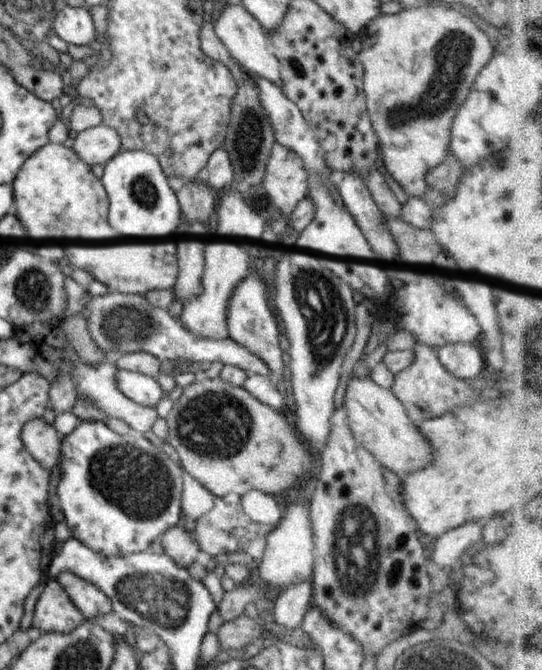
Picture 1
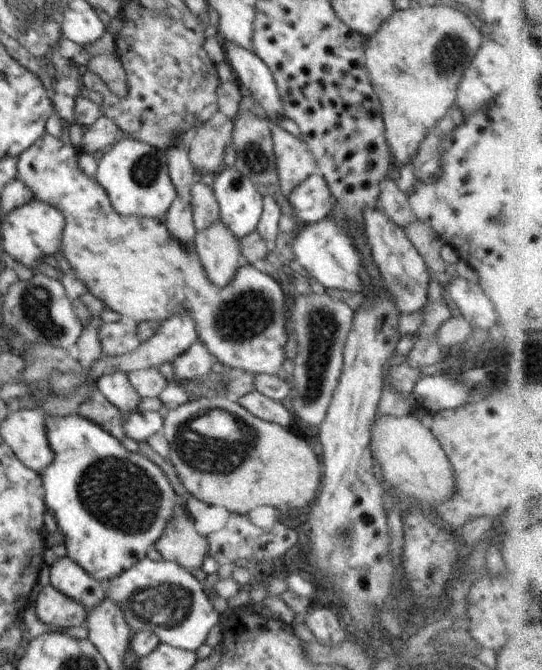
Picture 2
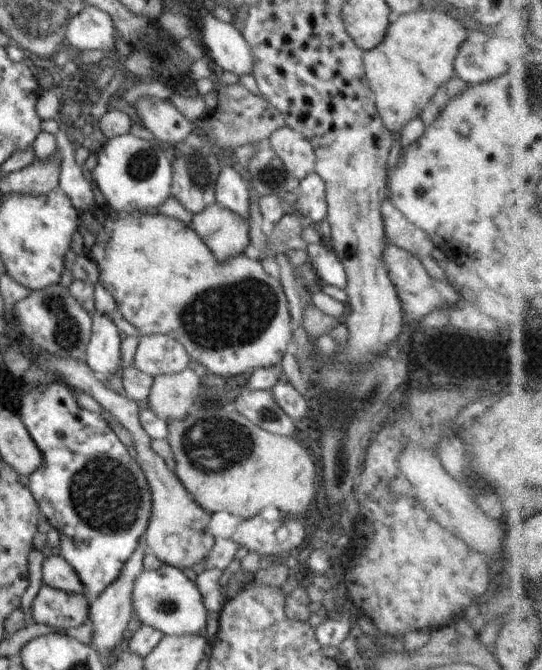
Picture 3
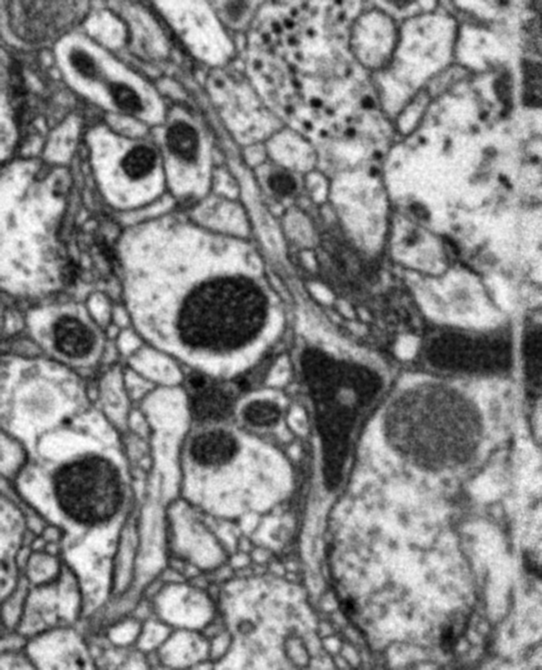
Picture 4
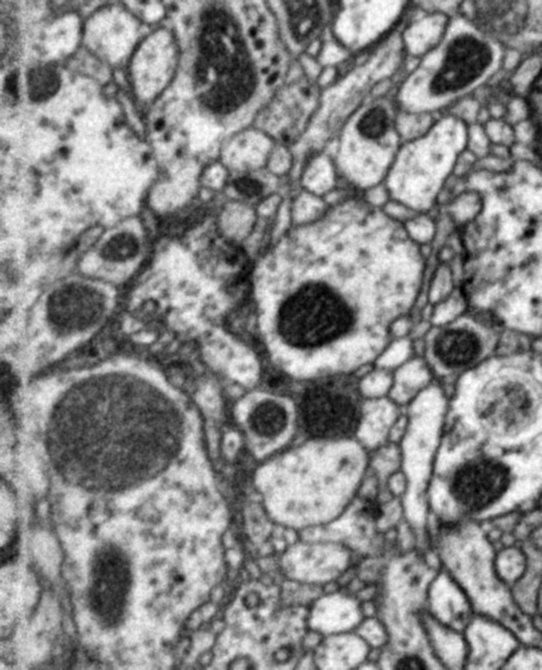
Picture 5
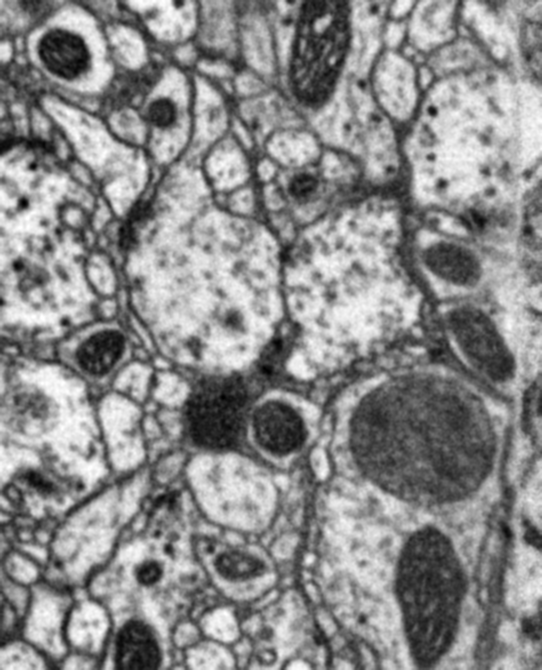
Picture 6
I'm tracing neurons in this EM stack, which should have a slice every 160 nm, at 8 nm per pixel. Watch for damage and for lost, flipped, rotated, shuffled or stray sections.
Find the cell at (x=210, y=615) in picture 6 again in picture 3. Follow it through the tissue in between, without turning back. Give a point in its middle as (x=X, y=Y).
(x=166, y=600)

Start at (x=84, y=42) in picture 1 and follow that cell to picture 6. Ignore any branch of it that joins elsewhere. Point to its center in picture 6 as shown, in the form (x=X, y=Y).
(x=129, y=48)

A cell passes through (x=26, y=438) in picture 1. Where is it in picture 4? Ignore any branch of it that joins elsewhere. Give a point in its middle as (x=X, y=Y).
(x=6, y=456)

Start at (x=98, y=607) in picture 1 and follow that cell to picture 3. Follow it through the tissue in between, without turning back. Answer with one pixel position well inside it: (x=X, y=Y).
(x=57, y=573)

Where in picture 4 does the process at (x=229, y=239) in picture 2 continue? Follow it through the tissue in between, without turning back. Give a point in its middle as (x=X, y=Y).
(x=218, y=215)

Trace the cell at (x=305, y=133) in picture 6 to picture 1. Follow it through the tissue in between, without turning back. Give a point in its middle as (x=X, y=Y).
(x=286, y=179)

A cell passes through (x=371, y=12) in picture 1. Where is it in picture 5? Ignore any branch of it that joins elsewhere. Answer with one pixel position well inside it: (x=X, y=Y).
(x=151, y=68)

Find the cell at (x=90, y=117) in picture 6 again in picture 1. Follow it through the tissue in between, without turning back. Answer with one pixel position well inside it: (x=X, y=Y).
(x=143, y=202)

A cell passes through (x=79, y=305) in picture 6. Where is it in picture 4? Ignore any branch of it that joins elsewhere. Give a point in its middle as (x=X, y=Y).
(x=16, y=222)

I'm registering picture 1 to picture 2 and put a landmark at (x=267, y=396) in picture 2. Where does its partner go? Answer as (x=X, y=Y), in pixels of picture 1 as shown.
(x=268, y=383)

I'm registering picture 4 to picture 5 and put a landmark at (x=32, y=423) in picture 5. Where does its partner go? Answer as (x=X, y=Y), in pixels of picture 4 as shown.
(x=509, y=423)

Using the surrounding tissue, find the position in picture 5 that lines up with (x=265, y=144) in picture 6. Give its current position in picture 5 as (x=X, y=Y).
(x=276, y=144)

